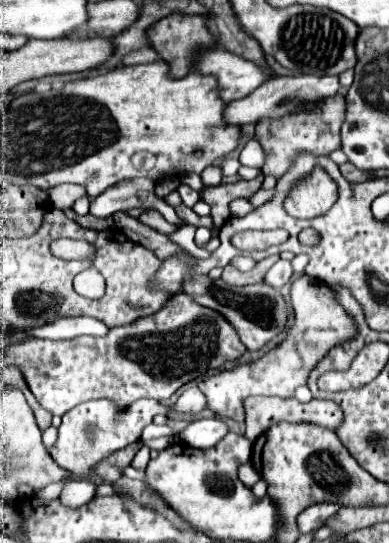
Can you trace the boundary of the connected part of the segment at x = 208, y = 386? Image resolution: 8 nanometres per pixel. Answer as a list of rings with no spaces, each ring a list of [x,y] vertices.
[[[304,275],[292,283],[290,297],[290,305],[294,307],[294,325],[290,327],[286,341],[278,349],[270,351],[254,363],[238,365],[232,371],[222,371],[198,383],[198,389],[206,395],[208,409],[212,413],[244,421],[242,399],[250,395],[292,397],[296,387],[306,385],[308,373],[312,371],[316,361],[320,361],[320,357],[324,357],[324,353],[332,345],[346,341],[348,337],[352,337],[352,333],[356,333],[356,325],[352,325],[352,319],[336,303],[324,281],[316,281],[314,277]]]

